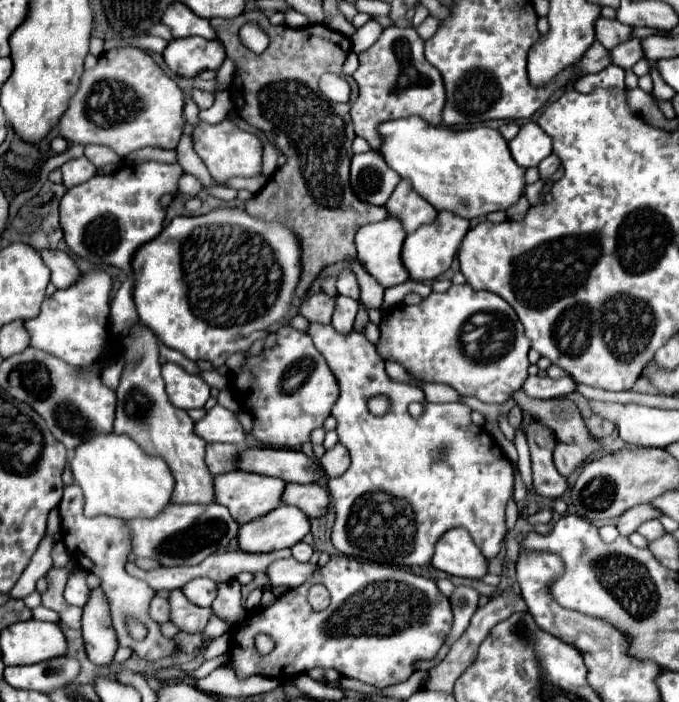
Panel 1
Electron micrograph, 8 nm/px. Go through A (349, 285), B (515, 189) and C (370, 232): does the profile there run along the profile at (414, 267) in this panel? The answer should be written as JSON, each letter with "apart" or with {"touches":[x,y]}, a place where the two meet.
{"A":"apart","B":{"touches":[454,214]},"C":{"touches":[401,260]}}

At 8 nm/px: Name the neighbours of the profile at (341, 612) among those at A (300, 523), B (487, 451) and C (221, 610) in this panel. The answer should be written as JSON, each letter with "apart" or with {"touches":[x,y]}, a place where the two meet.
{"A":"apart","B":{"touches":[375,561]},"C":{"touches":[240,621]}}

